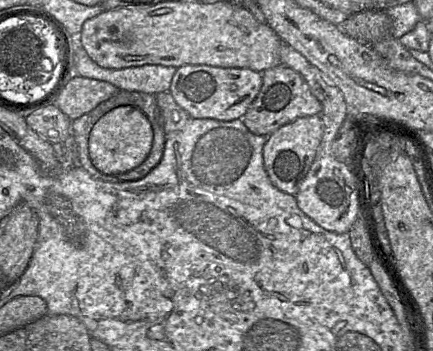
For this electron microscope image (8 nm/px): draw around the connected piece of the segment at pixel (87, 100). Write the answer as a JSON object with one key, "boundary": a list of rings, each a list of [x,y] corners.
{"boundary":[[[70,75],[69,81],[57,95],[53,104],[73,121],[119,91],[108,82]]]}

